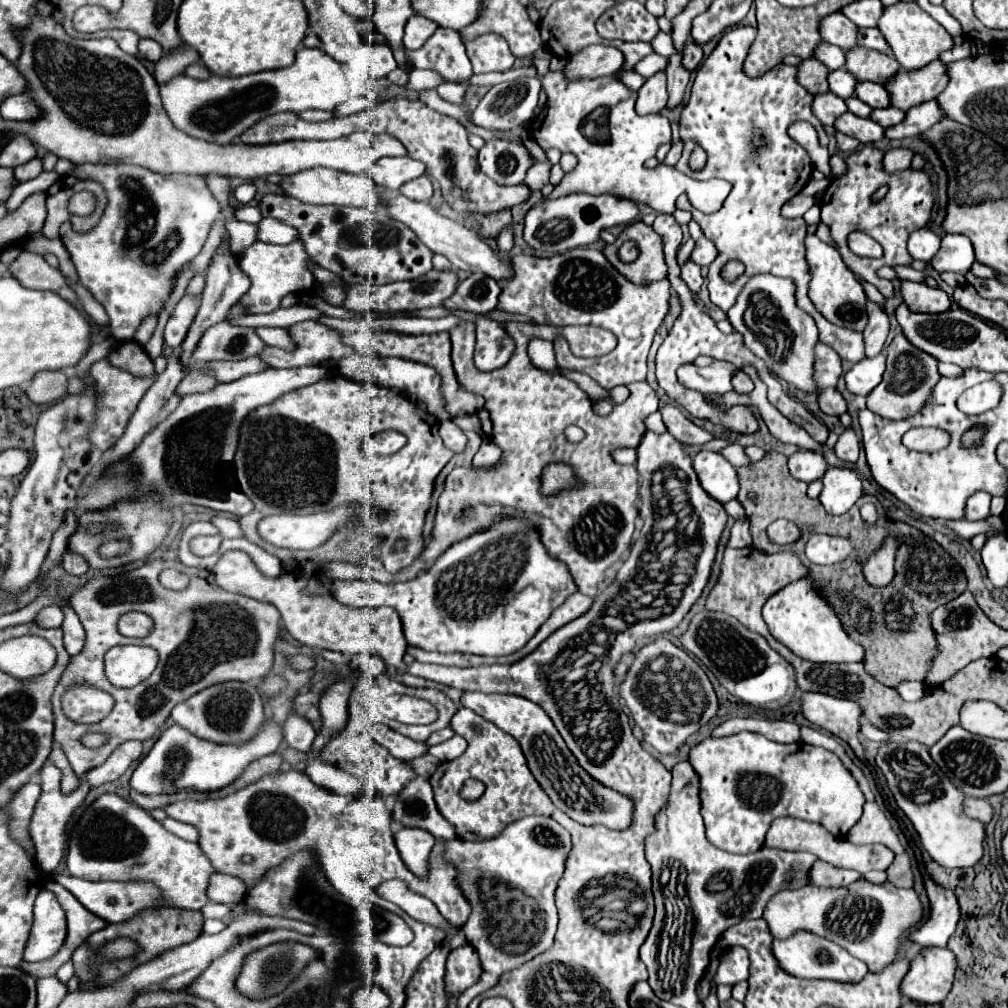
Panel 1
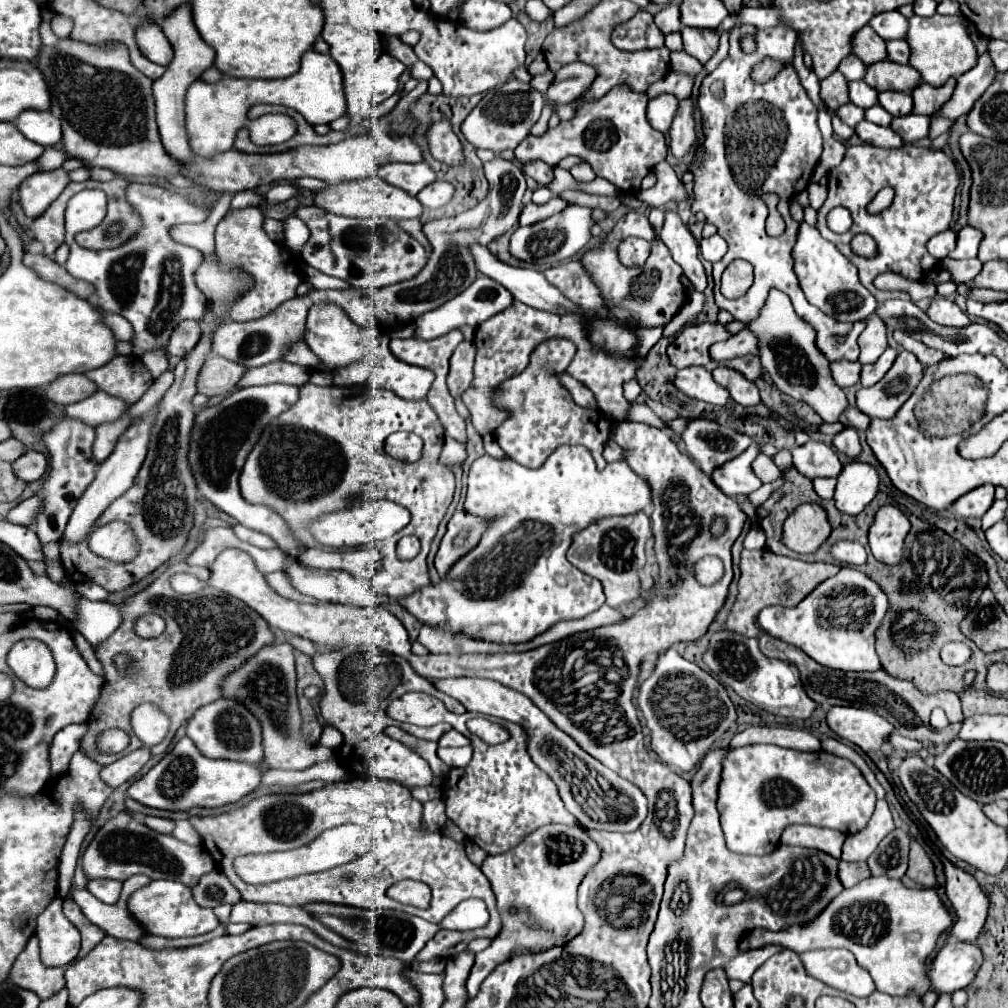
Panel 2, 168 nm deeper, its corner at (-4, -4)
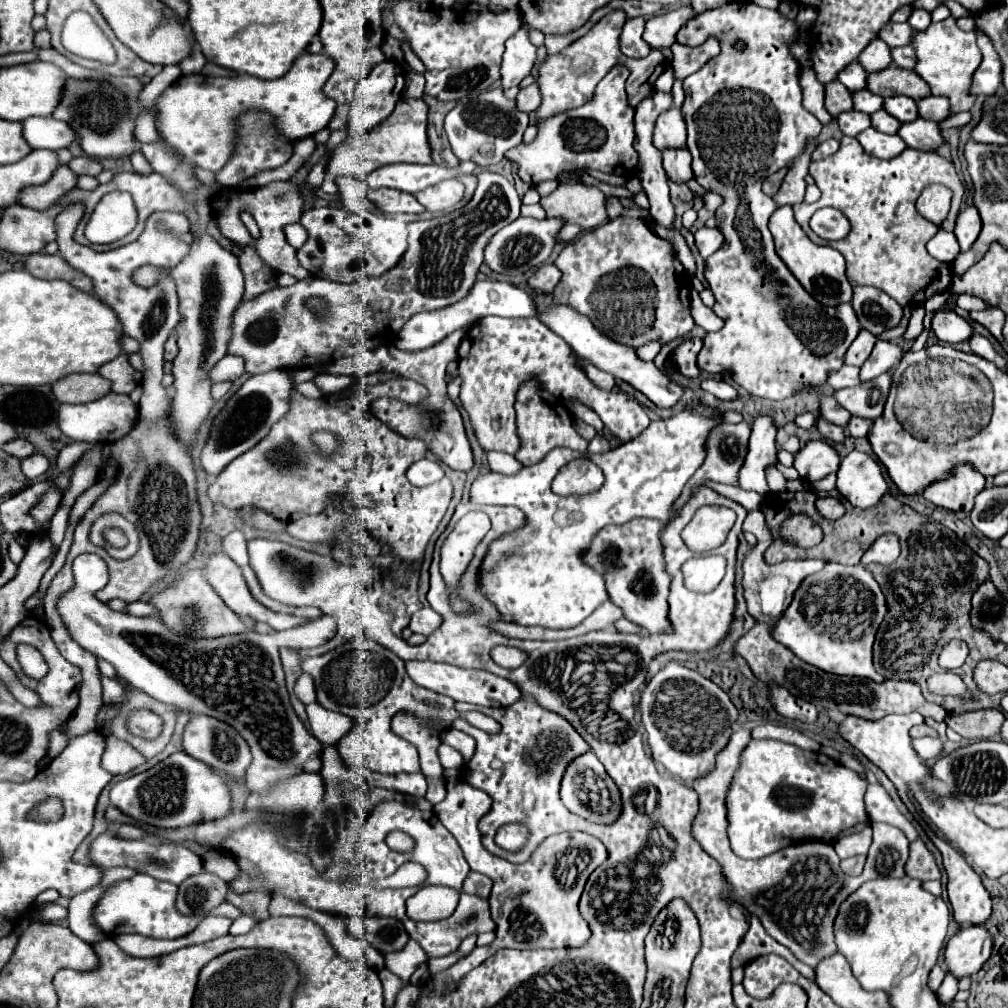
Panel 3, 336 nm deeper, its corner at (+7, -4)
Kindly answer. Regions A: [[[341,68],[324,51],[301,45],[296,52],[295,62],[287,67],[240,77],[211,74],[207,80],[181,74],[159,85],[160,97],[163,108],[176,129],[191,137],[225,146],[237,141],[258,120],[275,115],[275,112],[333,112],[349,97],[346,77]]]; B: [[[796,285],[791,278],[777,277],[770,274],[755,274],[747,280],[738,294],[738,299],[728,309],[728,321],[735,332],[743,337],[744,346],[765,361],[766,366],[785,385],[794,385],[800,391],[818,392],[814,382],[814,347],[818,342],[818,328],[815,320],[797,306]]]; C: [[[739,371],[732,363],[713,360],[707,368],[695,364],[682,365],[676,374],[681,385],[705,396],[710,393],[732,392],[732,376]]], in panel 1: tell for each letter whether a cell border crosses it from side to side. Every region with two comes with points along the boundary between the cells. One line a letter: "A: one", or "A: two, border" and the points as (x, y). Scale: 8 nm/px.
A: one
B: one
C: one

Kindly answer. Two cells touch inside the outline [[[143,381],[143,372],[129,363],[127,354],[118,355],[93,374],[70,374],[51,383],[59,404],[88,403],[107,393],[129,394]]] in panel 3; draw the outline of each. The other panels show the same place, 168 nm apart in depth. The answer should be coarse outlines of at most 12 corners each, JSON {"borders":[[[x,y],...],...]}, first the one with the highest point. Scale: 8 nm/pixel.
{"borders":[[[127,354],[97,371],[111,392],[129,394],[143,381],[143,372]],[[97,373],[51,383],[59,404],[88,403],[111,393]]]}

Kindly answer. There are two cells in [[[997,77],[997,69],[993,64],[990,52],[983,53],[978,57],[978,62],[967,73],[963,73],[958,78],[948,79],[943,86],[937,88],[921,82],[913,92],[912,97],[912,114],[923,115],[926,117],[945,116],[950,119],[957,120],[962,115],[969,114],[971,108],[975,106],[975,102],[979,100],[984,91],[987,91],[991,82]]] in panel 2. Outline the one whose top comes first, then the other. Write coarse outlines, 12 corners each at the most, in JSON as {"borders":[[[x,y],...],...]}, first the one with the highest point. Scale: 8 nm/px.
{"borders":[[[990,52],[956,78],[951,99],[935,115],[969,114],[997,69]],[[956,78],[937,88],[921,82],[912,114],[932,117],[953,95]]]}

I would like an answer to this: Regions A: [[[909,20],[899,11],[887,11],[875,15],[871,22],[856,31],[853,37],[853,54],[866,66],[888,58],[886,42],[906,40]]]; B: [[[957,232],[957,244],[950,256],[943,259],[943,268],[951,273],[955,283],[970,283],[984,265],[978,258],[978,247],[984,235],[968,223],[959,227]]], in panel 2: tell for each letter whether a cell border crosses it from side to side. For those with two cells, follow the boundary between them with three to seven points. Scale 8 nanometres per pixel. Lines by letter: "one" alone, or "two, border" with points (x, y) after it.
A: two, border (867, 24), (877, 33), (885, 42)
B: two, border (949, 256), (957, 259), (977, 257)

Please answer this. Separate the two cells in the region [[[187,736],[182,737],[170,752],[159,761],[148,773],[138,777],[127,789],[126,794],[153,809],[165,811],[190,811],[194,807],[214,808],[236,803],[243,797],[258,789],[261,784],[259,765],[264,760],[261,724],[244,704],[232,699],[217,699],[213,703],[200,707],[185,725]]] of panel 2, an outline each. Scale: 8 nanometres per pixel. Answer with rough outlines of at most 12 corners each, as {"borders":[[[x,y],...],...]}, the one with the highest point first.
{"borders":[[[217,699],[185,725],[210,759],[264,760],[261,724],[244,704]],[[179,739],[130,799],[189,812],[236,803],[258,764],[210,759]]]}

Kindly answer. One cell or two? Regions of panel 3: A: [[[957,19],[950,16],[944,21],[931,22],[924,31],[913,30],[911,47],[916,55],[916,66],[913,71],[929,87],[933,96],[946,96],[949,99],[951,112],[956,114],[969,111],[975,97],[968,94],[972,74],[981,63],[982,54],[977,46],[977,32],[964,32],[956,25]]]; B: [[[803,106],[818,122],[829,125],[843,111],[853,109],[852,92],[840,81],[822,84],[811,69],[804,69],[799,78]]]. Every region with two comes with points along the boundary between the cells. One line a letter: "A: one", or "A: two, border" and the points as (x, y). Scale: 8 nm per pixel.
A: one
B: two, border (824, 84), (824, 107), (834, 118)

